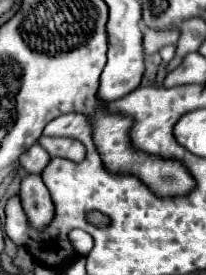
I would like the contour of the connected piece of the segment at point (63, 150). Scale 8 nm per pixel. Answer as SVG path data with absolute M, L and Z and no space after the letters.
M41 137L41 147L51 157L67 157L71 161L81 161L85 157L85 147L77 139L61 139L61 137Z

